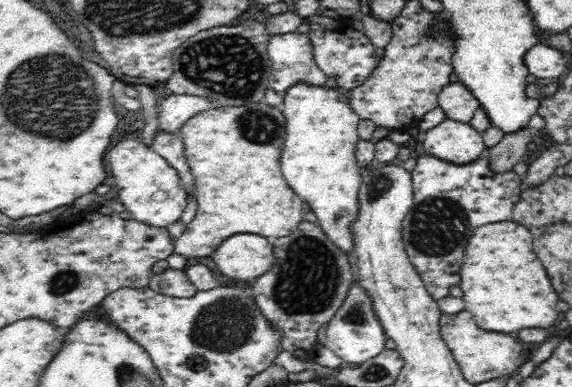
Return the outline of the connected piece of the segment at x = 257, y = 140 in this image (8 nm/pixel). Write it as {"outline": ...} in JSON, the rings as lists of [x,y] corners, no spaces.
{"outline":[[[259,102],[253,106],[204,110],[188,120],[180,128],[179,135],[184,142],[184,155],[197,182],[196,200],[199,204],[194,219],[185,227],[181,237],[174,240],[173,253],[183,256],[186,260],[209,257],[226,238],[234,234],[247,232],[261,234],[265,238],[281,238],[297,230],[299,223],[303,221],[304,200],[287,186],[279,170],[279,156],[286,137],[286,120],[276,107]]]}

